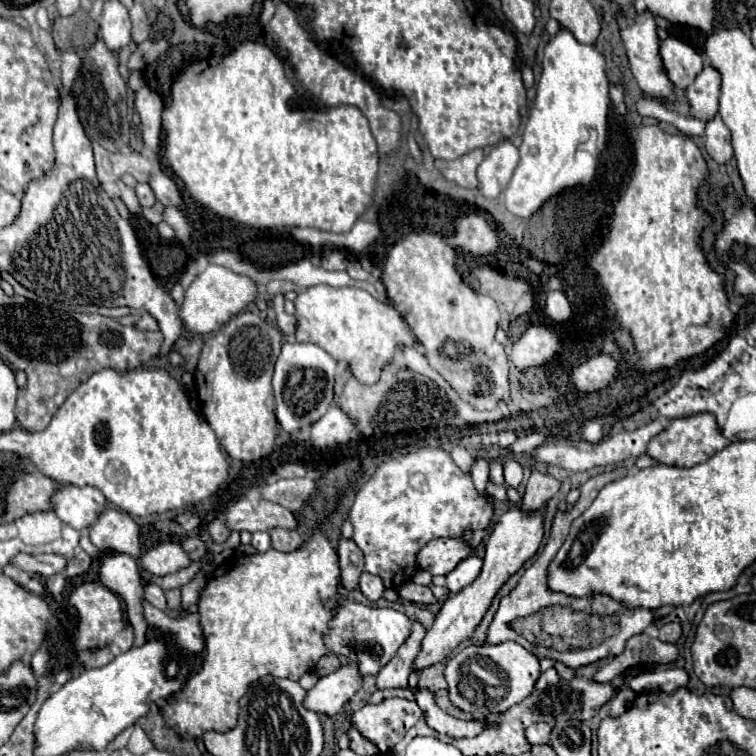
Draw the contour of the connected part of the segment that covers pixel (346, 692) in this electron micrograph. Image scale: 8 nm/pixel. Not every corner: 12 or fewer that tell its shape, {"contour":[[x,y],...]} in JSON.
{"contour":[[352,665],[324,675],[304,707],[334,717],[360,687]]}

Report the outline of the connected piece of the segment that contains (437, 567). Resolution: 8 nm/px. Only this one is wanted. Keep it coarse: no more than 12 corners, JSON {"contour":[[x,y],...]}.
{"contour":[[434,539],[416,563],[432,575],[448,575],[470,547],[462,539]]}

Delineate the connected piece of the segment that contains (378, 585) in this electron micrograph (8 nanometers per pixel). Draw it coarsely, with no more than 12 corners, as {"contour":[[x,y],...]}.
{"contour":[[362,573],[358,589],[378,601],[384,593],[382,579]]}

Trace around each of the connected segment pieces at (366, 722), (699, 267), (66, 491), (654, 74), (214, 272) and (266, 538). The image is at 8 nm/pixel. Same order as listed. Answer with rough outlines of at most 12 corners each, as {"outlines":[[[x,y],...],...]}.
{"outlines":[[[388,697],[354,711],[358,731],[386,753],[420,719],[416,701]],[[636,131],[608,241],[590,257],[640,353],[672,367],[734,315],[704,261],[706,161]],[[58,485],[52,511],[84,529],[106,499],[94,487]],[[616,13],[642,91],[674,99],[652,13]],[[208,265],[178,317],[190,335],[218,331],[256,297],[250,279]],[[254,533],[252,547],[258,553],[270,549],[268,533]]]}

